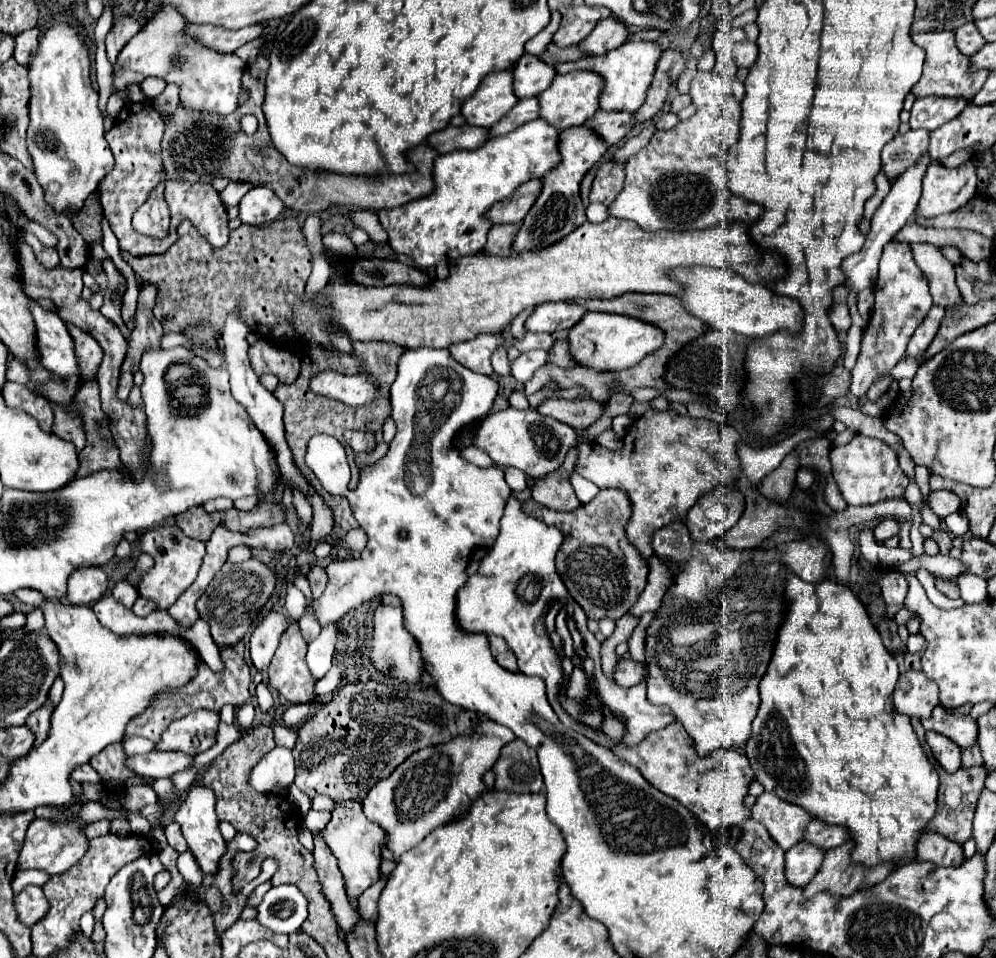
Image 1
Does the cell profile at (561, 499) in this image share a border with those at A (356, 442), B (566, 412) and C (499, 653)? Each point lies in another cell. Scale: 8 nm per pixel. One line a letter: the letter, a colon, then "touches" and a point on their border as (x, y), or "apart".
A: apart
B: apart
C: apart

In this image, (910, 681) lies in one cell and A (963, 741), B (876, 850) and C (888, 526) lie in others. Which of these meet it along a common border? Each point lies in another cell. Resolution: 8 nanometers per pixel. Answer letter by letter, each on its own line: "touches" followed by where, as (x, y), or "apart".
A: touches (931, 713)
B: touches (893, 703)
C: apart

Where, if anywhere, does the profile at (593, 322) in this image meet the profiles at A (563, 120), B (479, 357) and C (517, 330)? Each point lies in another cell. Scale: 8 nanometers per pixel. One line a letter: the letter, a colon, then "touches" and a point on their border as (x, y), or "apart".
A: apart
B: apart
C: apart

